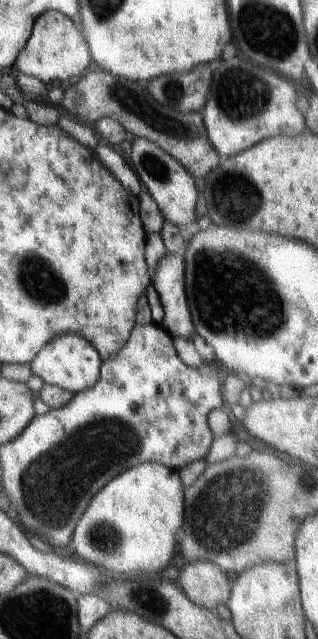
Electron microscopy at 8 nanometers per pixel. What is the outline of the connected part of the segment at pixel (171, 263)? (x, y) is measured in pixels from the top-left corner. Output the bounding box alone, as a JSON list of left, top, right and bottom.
[152,252,195,340]

